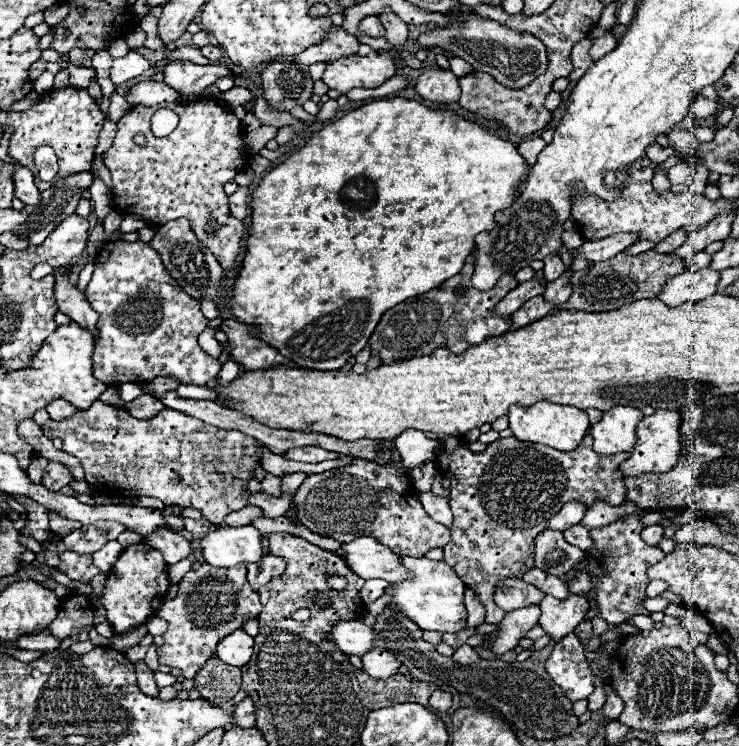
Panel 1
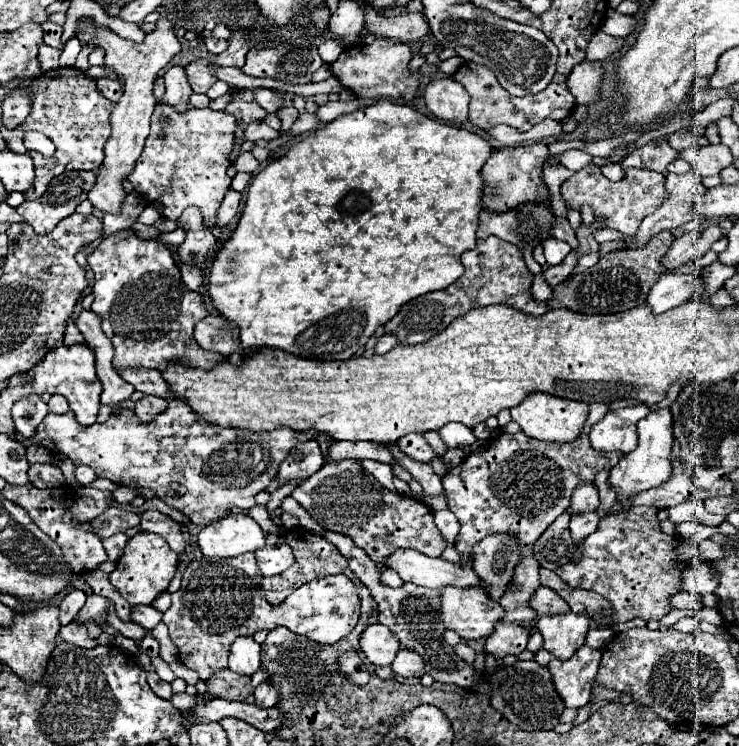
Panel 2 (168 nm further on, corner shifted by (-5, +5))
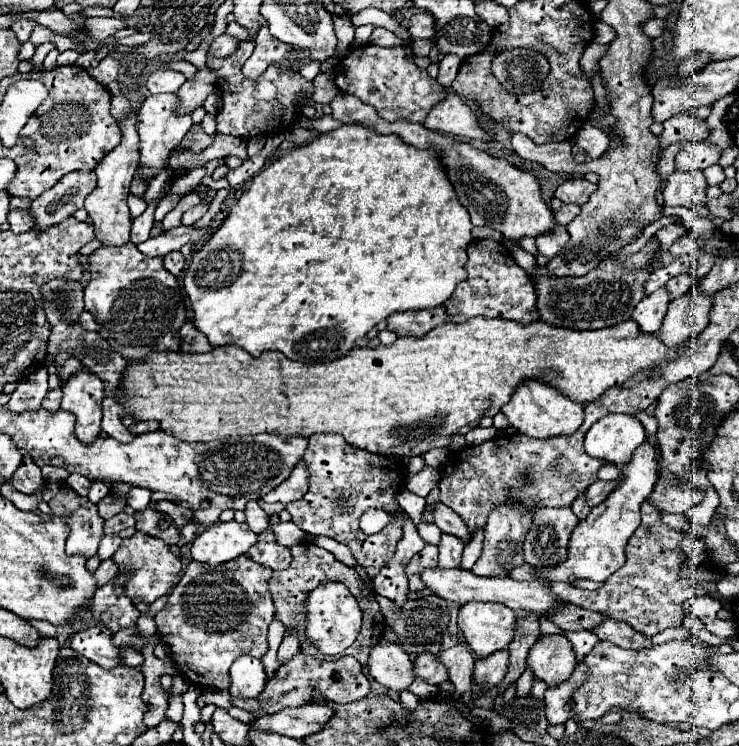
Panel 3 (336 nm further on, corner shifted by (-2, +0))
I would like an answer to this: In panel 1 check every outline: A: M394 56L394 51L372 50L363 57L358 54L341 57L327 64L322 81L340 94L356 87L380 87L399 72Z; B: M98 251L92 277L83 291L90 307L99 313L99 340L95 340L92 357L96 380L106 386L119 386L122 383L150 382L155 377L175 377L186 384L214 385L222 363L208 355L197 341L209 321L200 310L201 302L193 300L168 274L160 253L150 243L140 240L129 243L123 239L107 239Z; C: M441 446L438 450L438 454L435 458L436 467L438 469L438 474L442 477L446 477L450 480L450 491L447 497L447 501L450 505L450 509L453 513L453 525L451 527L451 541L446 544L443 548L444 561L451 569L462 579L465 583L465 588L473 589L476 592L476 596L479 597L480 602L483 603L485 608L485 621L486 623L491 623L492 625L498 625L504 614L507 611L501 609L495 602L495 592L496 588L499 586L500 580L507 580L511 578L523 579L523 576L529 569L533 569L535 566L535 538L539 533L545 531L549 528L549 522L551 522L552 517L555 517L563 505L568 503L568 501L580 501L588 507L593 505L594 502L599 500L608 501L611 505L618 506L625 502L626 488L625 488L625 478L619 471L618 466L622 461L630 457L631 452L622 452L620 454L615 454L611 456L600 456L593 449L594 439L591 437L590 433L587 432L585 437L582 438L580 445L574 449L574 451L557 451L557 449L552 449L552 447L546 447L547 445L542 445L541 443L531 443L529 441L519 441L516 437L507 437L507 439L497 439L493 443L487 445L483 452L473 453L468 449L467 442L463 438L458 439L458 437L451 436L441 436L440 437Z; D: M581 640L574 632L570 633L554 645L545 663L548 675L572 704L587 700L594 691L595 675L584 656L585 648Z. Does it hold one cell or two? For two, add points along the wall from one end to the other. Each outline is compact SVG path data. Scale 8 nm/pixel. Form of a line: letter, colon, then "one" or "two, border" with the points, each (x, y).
A: one
B: one
C: one
D: one

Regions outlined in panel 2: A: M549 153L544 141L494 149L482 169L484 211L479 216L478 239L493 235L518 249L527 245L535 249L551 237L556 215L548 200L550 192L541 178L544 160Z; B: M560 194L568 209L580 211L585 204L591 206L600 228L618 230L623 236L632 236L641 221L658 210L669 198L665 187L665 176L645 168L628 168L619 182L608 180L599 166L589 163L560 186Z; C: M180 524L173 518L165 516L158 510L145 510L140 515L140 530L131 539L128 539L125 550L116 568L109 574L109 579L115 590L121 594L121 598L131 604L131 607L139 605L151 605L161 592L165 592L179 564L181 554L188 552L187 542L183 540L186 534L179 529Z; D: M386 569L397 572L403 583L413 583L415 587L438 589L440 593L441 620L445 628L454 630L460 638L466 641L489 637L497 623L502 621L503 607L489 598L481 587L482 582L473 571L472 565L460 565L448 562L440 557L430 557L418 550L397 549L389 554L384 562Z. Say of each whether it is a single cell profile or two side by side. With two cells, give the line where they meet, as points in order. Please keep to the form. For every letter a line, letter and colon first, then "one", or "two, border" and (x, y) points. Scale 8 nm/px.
A: two, border (547, 199), (523, 202), (508, 210), (498, 212), (487, 208), (484, 209)
B: one
C: two, border (141, 531), (160, 535), (179, 556)
D: two, border (480, 586), (458, 587), (449, 585), (439, 590)

